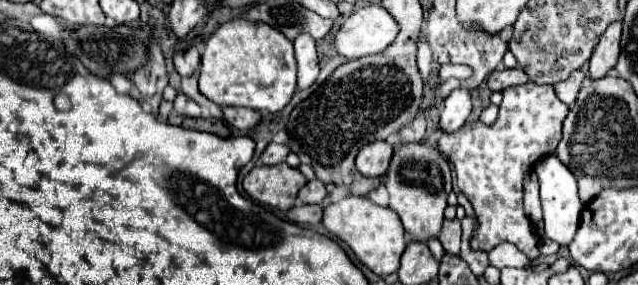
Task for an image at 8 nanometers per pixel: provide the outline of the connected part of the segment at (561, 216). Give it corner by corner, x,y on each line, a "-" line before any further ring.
555,154
545,156
543,160
537,162
535,172
539,176
539,186
541,186
541,204
543,204
543,220
545,220
545,236
559,246
569,246
573,236
577,234
579,220
581,220
581,210
583,204
577,196
577,180
571,174
567,166
559,162

